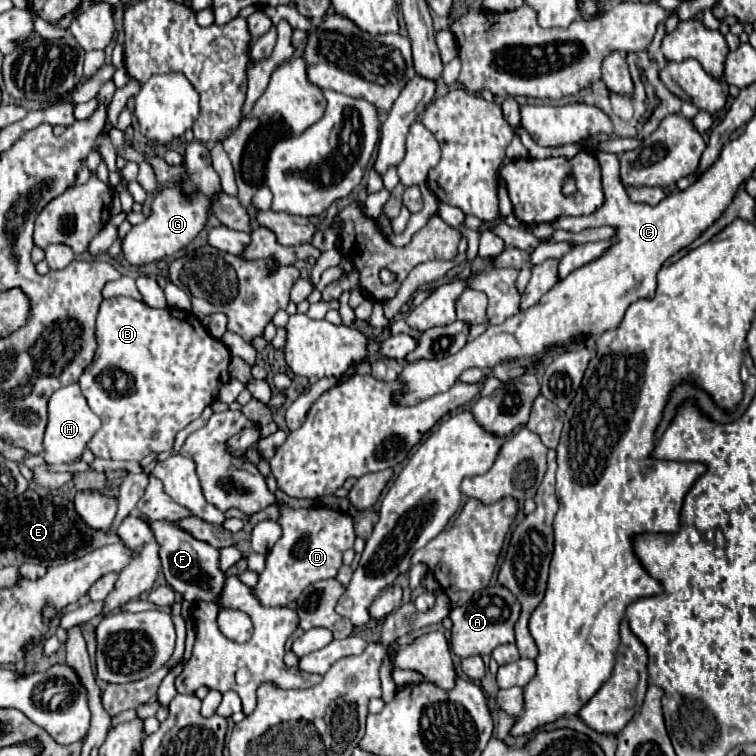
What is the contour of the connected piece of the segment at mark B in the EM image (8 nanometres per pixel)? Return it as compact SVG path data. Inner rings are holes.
M108 298L102 302L96 320L98 350L92 364L80 376L80 388L88 406L100 416L102 428L88 442L88 448L98 458L112 460L142 460L152 452L170 452L174 436L210 406L220 392L220 386L230 380L230 352L212 338L200 318L180 308L152 308L134 298Z

